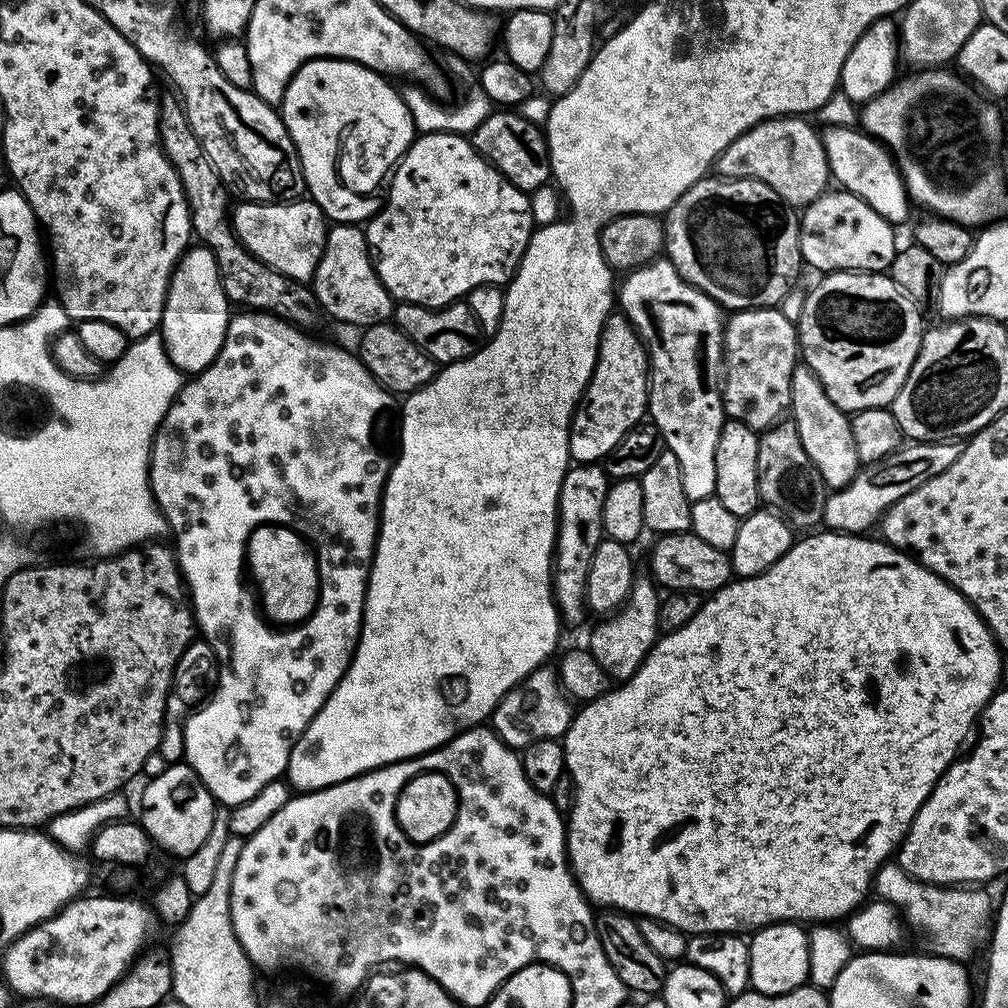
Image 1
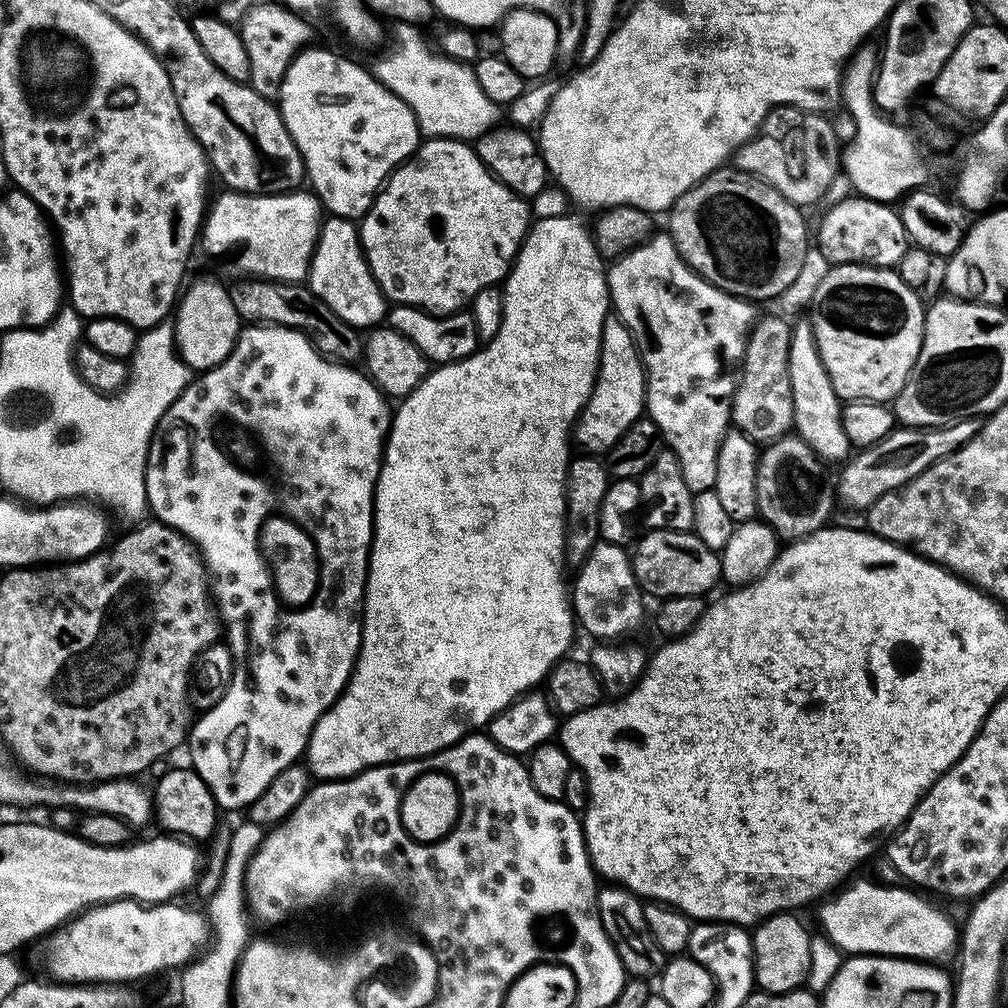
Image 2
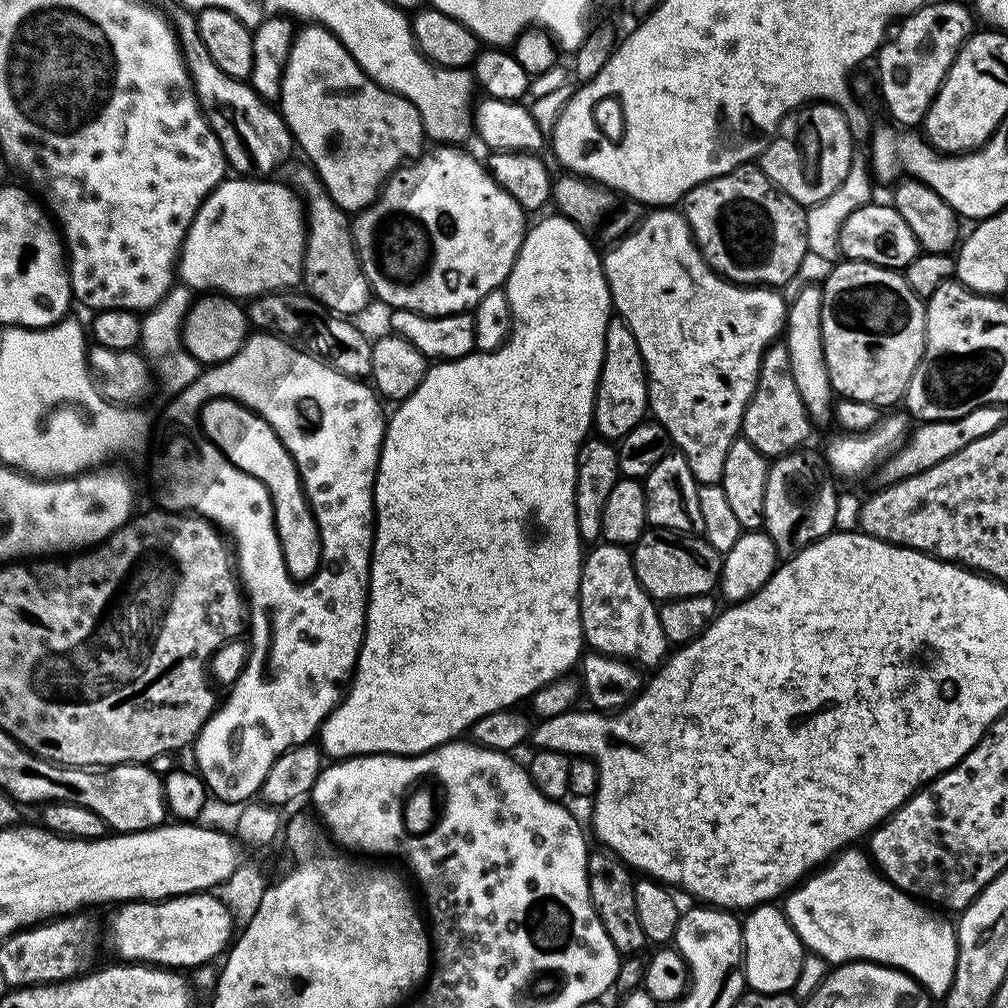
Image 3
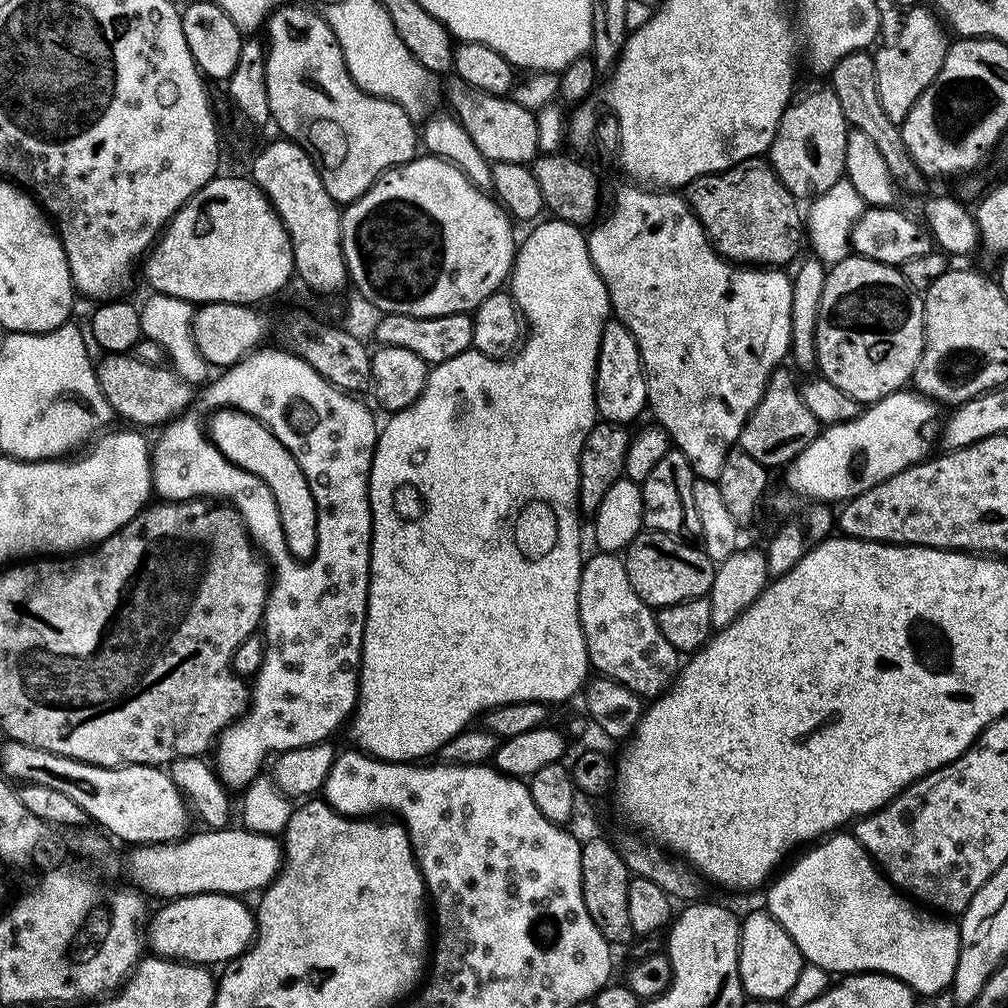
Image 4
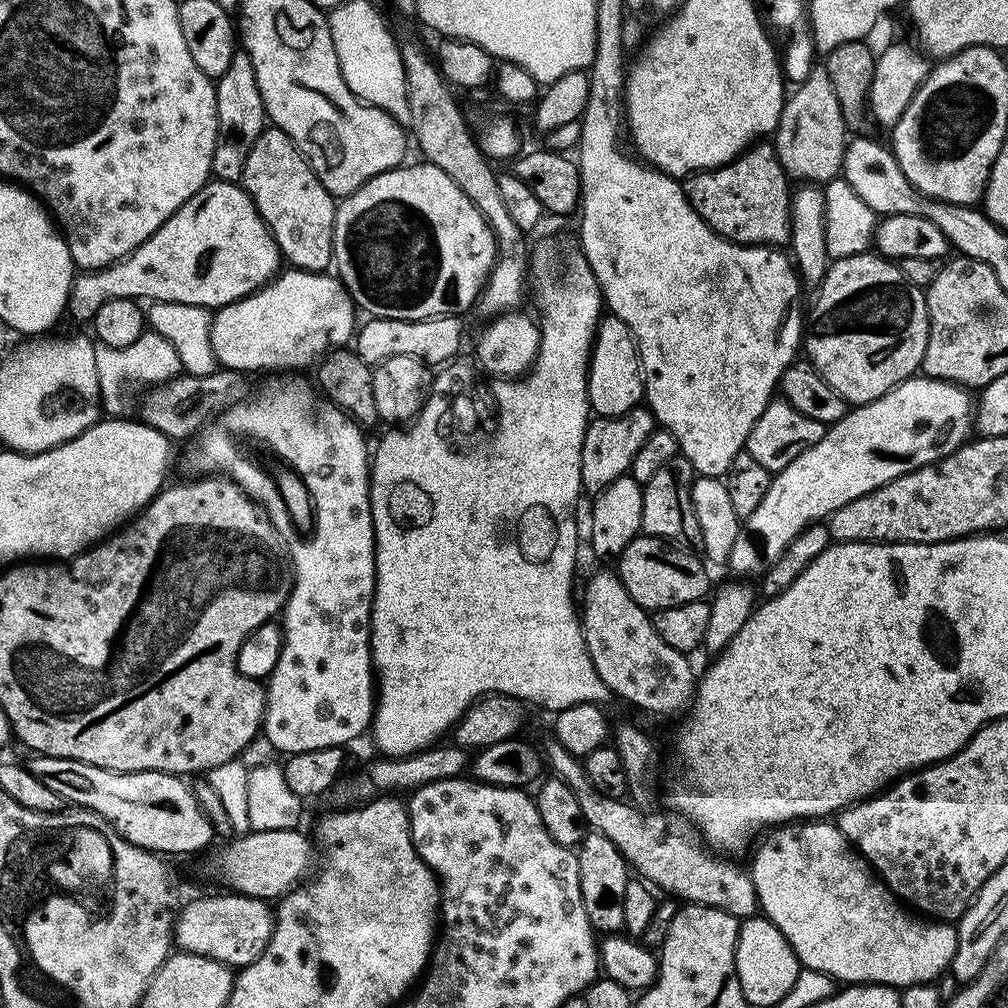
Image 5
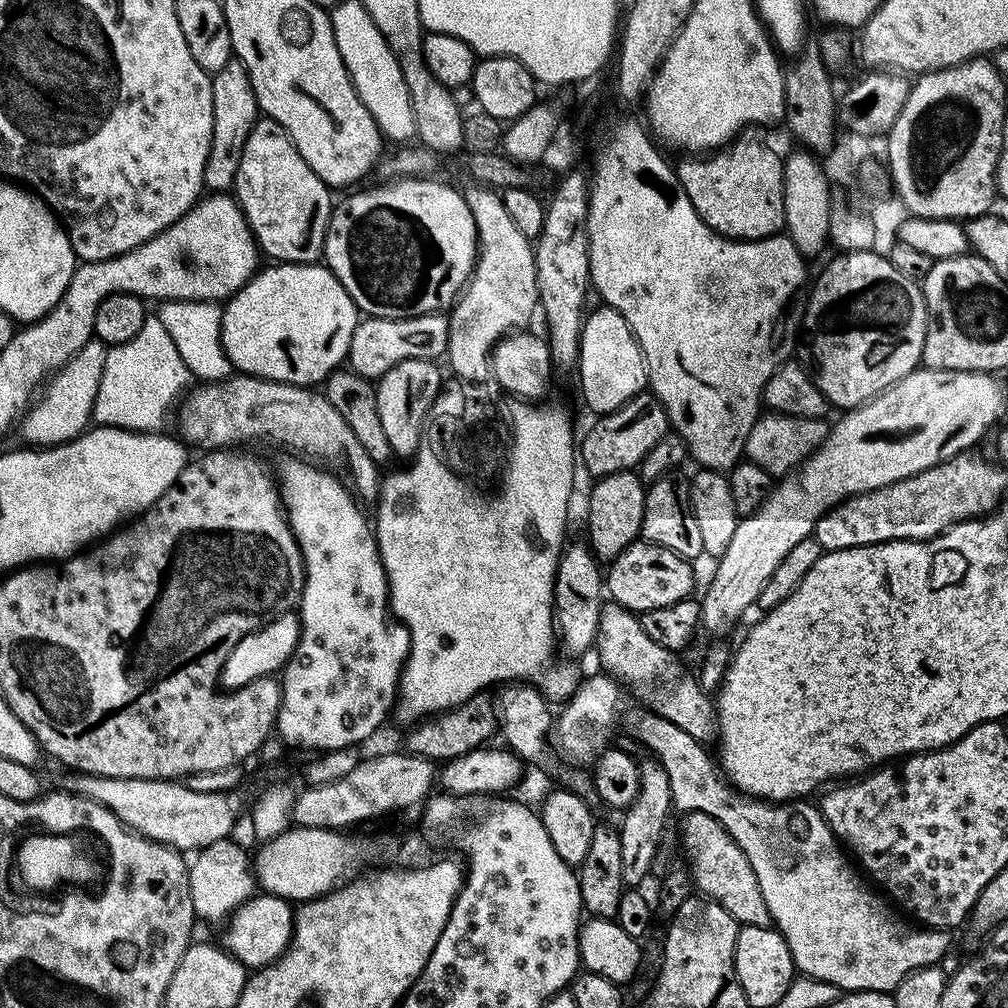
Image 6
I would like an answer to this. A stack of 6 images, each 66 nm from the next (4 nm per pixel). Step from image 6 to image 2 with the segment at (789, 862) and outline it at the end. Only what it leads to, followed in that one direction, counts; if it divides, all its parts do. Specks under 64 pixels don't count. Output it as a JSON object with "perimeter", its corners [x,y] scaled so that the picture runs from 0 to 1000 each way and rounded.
{"perimeter":[[[848,873],[841,875],[846,877],[838,876],[832,884],[822,888],[813,898],[813,917],[817,920],[818,927],[837,946],[888,948],[898,952],[935,954],[931,952],[937,952],[944,943],[949,943],[950,921],[948,923],[927,898],[908,889],[913,887],[900,880],[880,881],[879,878],[868,877],[865,873]]]}

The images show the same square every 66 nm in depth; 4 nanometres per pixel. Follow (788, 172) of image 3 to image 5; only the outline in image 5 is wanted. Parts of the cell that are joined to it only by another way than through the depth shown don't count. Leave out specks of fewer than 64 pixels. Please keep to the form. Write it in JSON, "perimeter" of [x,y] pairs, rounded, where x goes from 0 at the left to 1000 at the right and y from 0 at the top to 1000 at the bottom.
{"perimeter":[[[817,65],[807,66],[800,82],[802,91],[790,89],[781,96],[768,132],[768,146],[778,170],[790,181],[817,185],[834,174],[837,148],[843,140],[836,119],[832,97],[827,91]]]}

